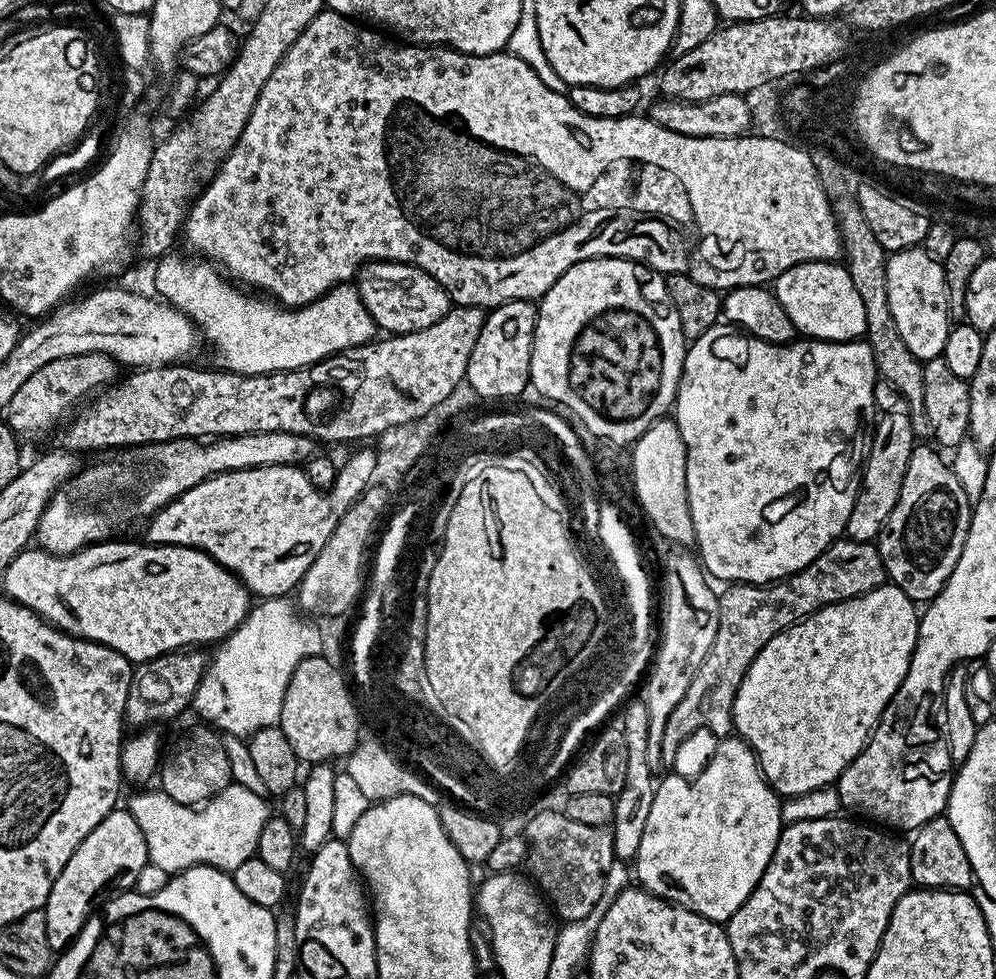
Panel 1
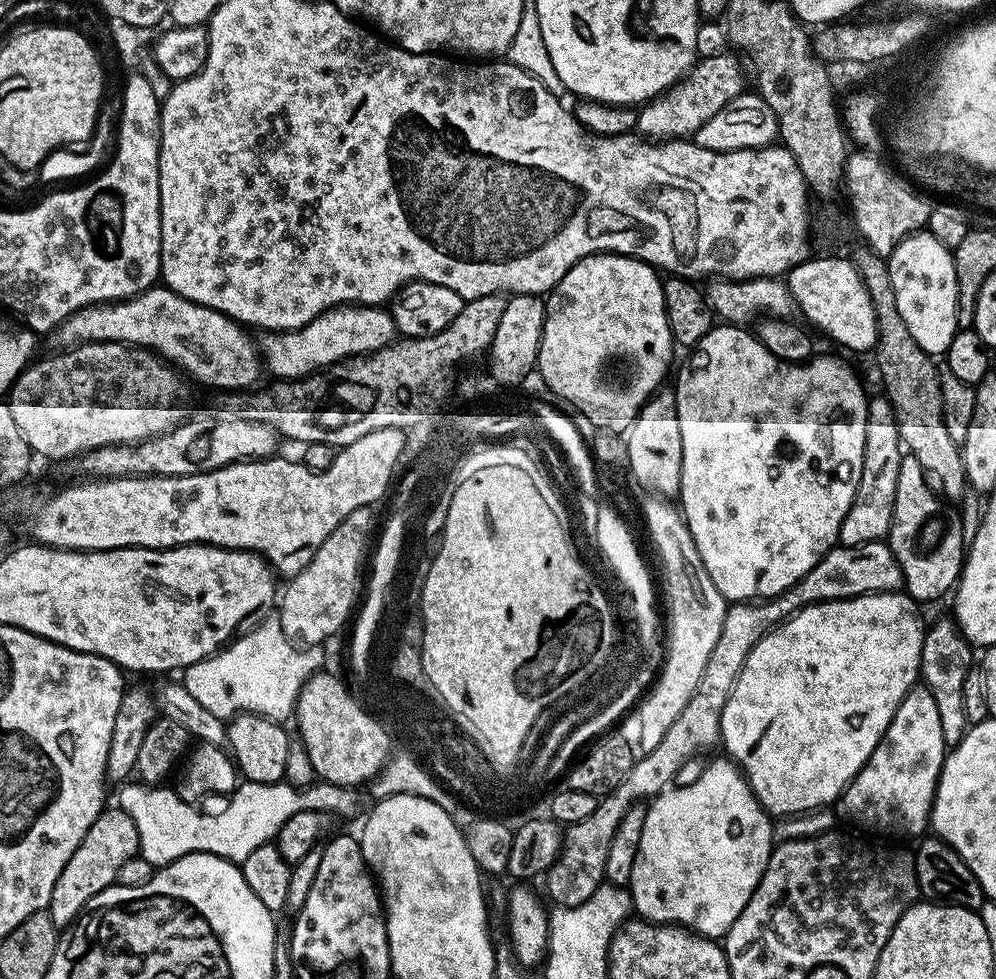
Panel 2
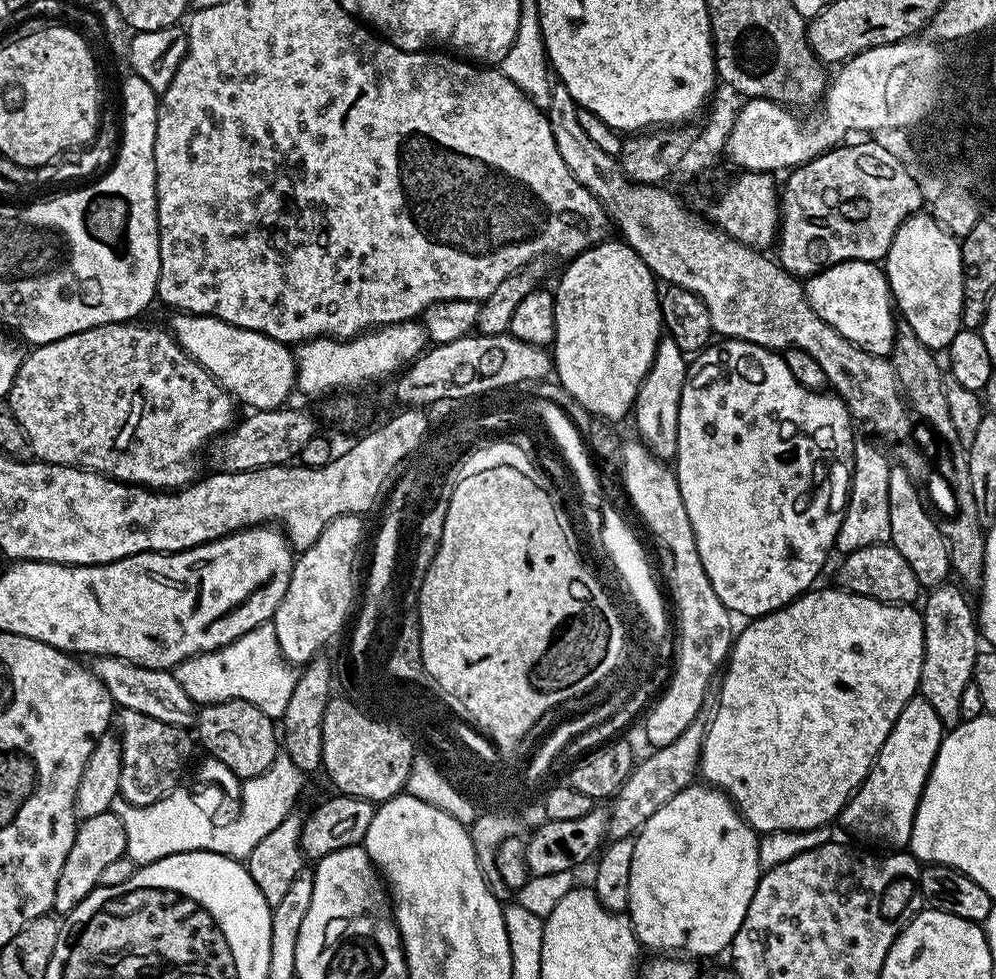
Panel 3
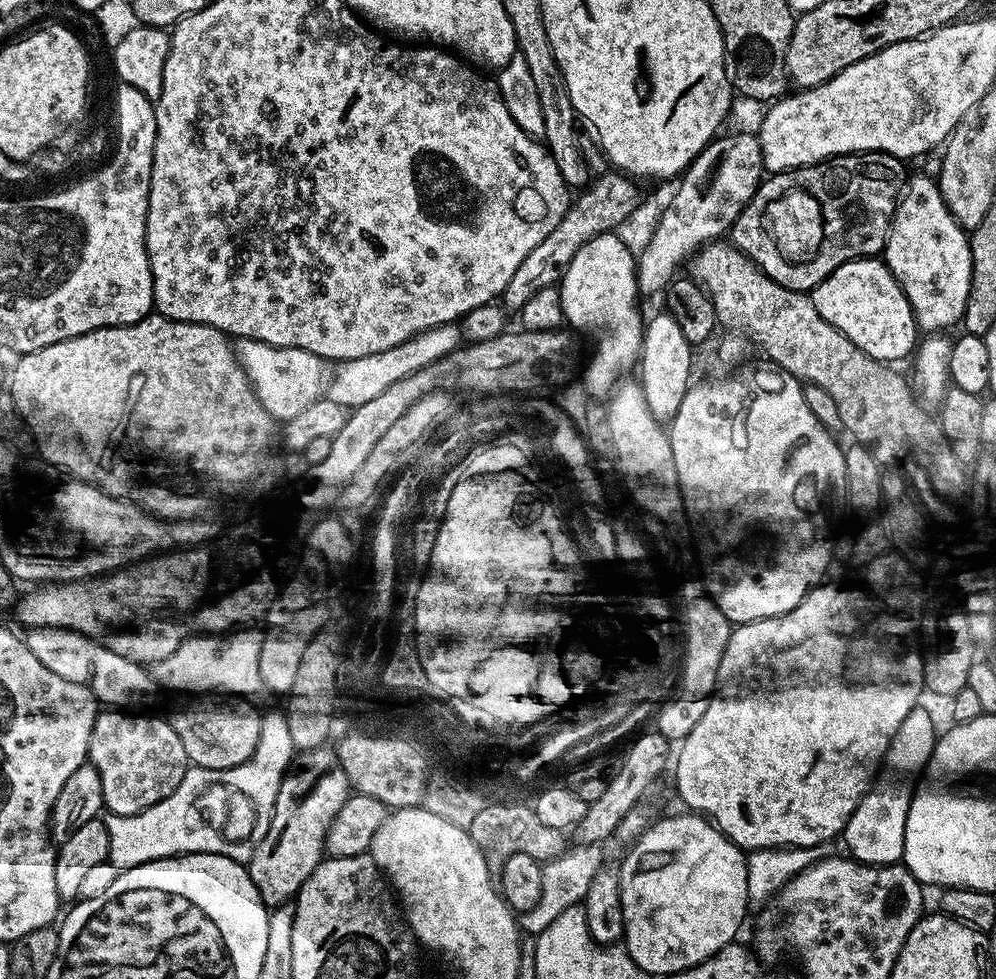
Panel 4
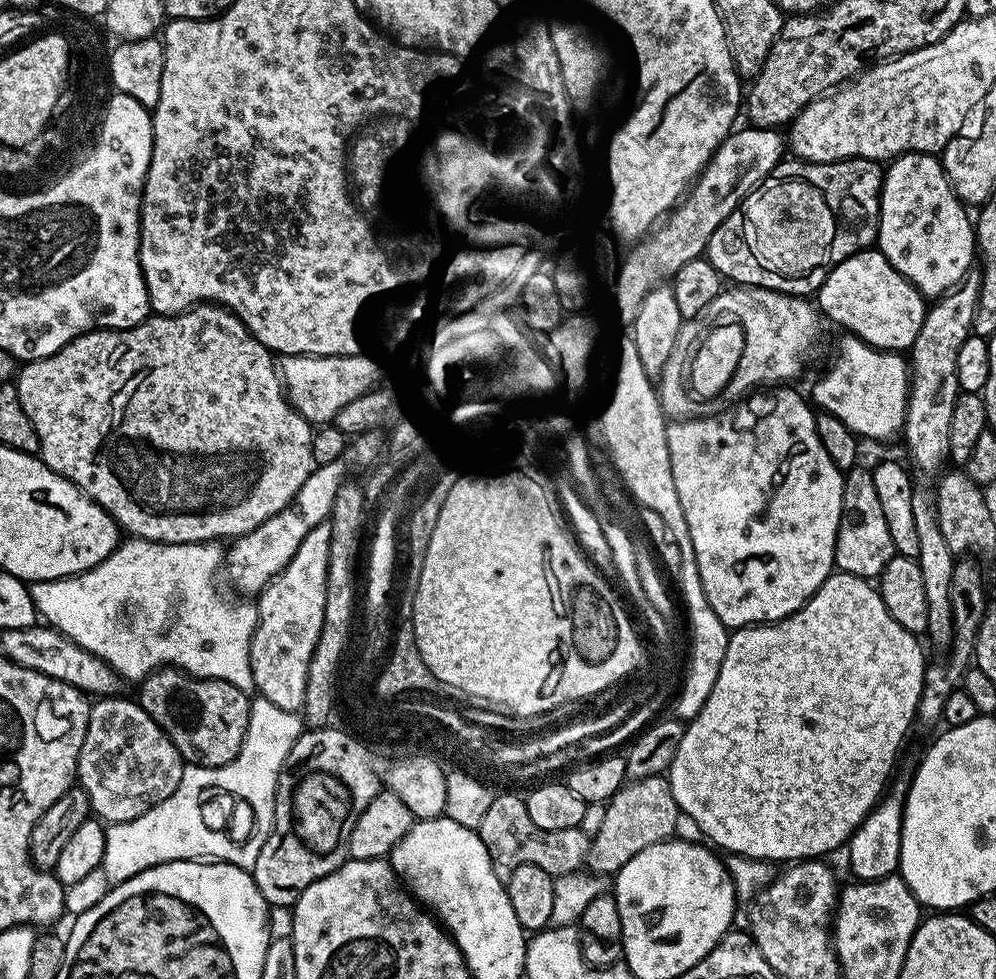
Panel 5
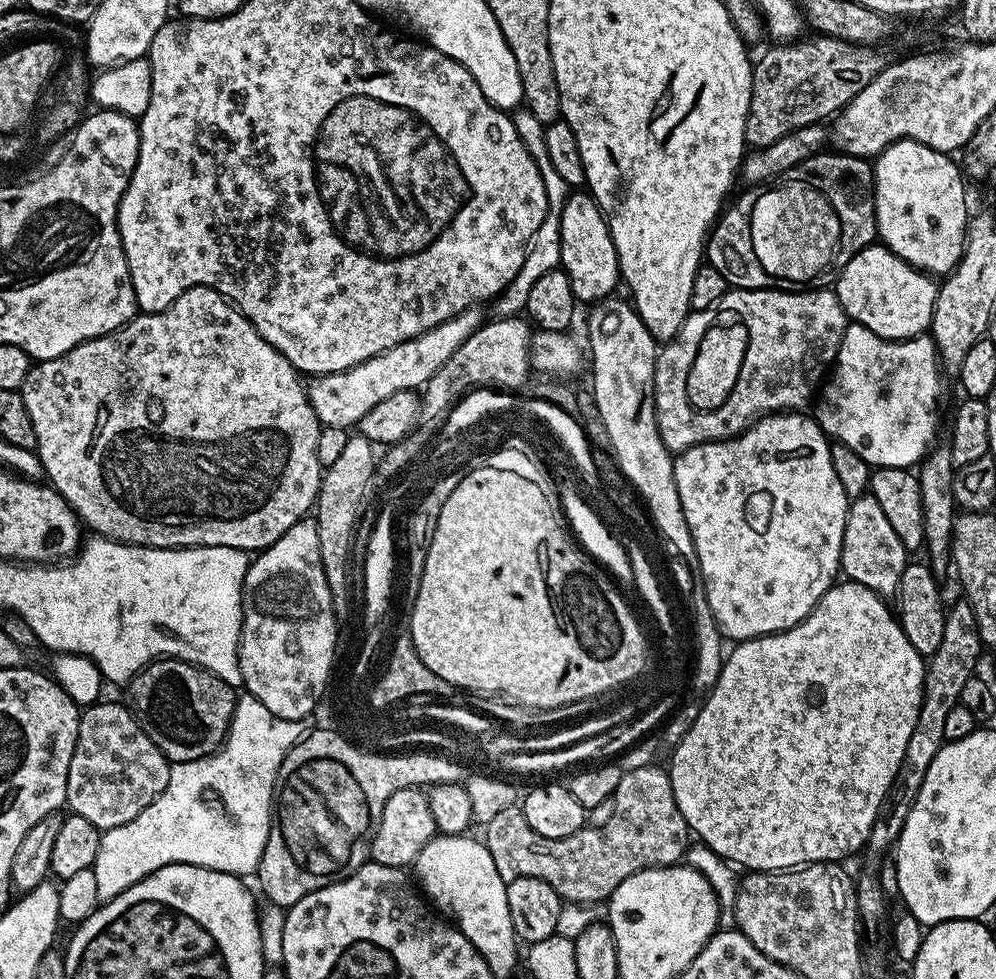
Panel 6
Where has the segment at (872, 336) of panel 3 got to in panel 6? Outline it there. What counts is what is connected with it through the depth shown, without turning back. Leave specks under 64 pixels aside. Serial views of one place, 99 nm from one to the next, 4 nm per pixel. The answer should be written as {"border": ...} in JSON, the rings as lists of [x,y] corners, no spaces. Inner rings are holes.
{"border":[[[876,242],[856,252],[854,258],[850,258],[850,262],[846,262],[846,266],[840,269],[835,280],[836,297],[851,323],[866,326],[866,330],[874,330],[874,334],[887,340],[912,340],[916,336],[925,335],[932,327],[937,281],[929,273],[922,272],[902,257],[895,256],[883,243]]]}

